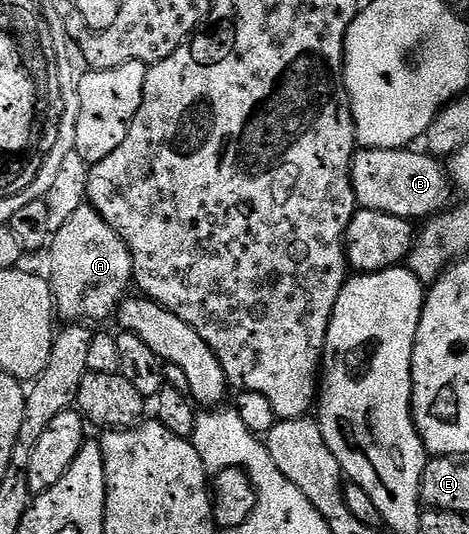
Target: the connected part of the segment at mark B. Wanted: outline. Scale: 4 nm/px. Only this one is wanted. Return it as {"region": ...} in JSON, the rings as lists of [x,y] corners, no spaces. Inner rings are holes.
{"region":[[[361,148],[349,165],[355,200],[362,210],[387,212],[410,220],[428,220],[450,205],[451,178],[438,159],[417,148]]]}

